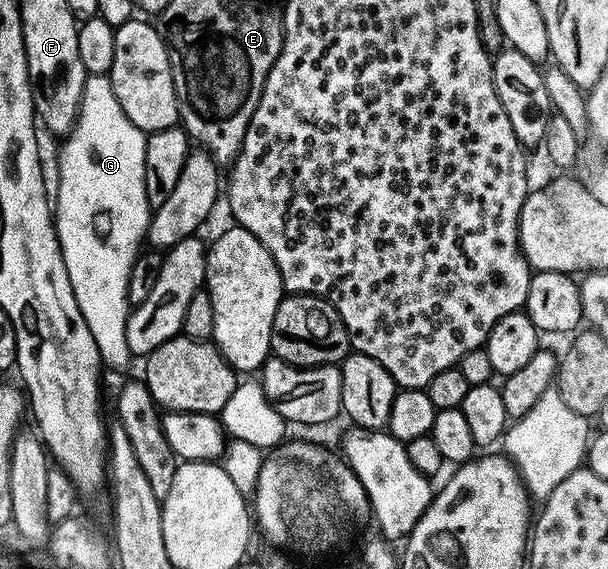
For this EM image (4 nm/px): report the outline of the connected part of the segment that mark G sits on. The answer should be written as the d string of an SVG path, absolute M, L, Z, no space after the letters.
M87 75L78 120L70 135L61 141L54 227L58 229L64 266L68 266L72 294L76 294L80 314L84 314L84 322L88 322L88 330L92 330L92 338L96 338L100 358L107 369L126 368L132 361L126 333L126 320L132 311L128 298L128 278L140 255L146 238L146 227L149 226L152 215L148 194L144 190L146 138L147 133L132 126L132 122L128 122L128 114L120 110L120 102L116 102L109 75Z

